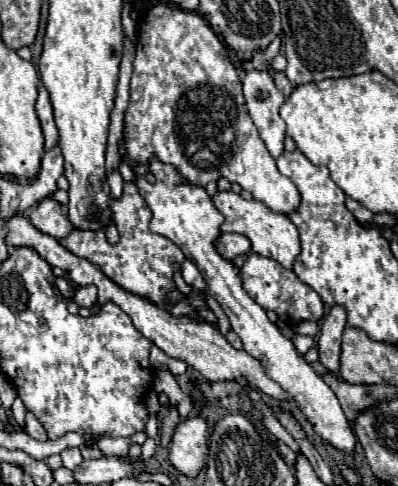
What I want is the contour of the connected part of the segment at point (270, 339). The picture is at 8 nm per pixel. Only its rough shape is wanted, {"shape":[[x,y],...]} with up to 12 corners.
{"shape":[[137,174],[151,230],[199,268],[245,352],[329,446],[357,438],[335,392],[241,286],[205,188]]}

